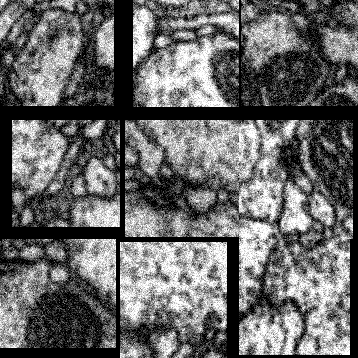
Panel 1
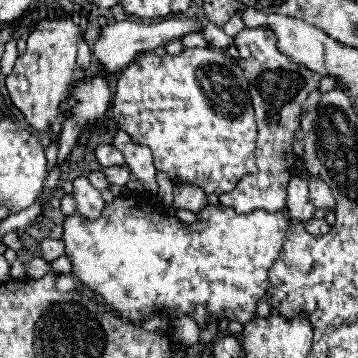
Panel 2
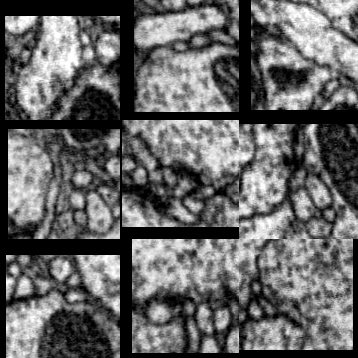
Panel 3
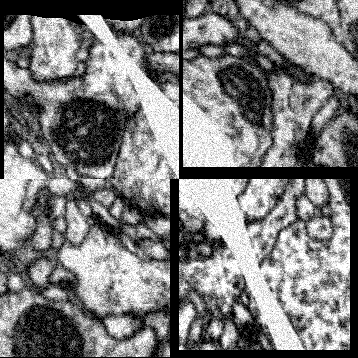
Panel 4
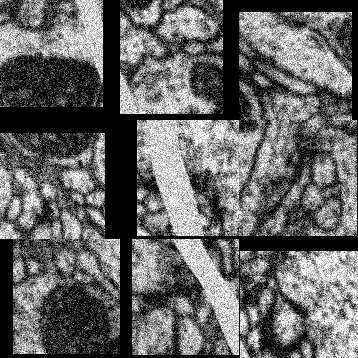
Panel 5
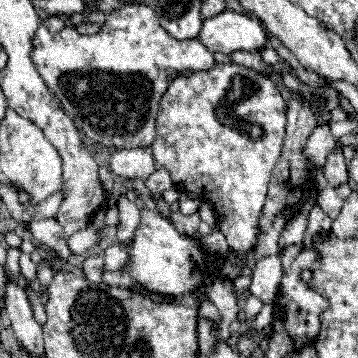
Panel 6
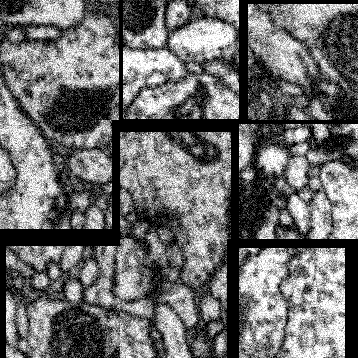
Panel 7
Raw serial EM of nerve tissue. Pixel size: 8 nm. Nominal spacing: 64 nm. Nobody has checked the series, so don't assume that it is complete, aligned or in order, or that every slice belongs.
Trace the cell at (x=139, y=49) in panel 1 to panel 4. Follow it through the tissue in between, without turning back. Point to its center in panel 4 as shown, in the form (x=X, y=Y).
(x=211, y=29)

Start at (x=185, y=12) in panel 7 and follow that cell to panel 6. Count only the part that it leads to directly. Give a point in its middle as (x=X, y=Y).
(x=214, y=3)

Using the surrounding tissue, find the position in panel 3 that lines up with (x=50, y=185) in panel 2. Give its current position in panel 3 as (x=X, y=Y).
(x=58, y=194)

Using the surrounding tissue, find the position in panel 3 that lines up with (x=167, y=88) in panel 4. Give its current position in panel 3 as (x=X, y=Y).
(x=165, y=57)

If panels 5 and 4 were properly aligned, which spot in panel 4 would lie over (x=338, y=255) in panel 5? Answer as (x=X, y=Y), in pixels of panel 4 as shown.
(x=326, y=253)

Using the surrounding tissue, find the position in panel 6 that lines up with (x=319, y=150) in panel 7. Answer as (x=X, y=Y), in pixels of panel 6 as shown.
(x=354, y=144)

